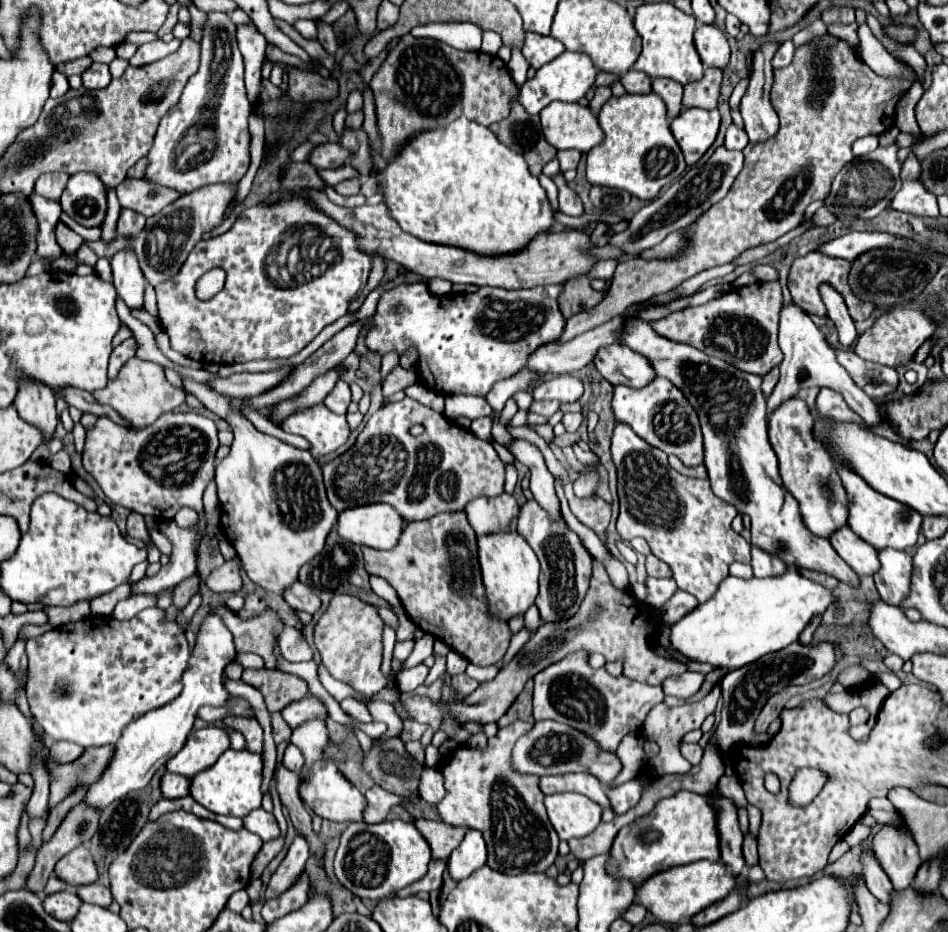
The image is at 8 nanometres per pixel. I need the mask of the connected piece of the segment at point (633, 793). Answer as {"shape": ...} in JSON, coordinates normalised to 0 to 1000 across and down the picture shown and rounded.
{"shape":[[[672,832],[672,834],[668,834],[666,838],[661,838],[661,840],[653,842],[653,844],[640,847],[640,855],[642,855],[642,859],[645,859],[647,870],[649,870],[651,874],[655,874],[655,872],[664,870],[666,866],[670,866],[672,859],[674,859],[674,855],[676,855],[676,851],[678,851],[678,844],[680,844],[680,842],[678,842],[678,838],[676,838],[674,832]]]}

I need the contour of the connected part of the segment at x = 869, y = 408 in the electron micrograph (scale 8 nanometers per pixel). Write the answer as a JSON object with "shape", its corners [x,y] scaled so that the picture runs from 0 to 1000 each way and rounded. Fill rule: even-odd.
{"shape":[[[839,325],[834,327],[826,327],[824,329],[824,336],[822,336],[822,372],[828,381],[828,385],[824,387],[822,392],[822,398],[824,398],[824,405],[822,405],[822,411],[818,413],[815,422],[809,426],[809,447],[813,447],[813,443],[824,435],[828,432],[830,428],[839,426],[843,422],[843,417],[853,417],[853,415],[874,415],[879,420],[885,420],[891,430],[896,432],[896,437],[906,443],[915,456],[923,456],[929,450],[929,443],[927,443],[927,437],[925,432],[912,424],[902,411],[900,407],[896,405],[896,400],[883,389],[881,385],[881,379],[879,374],[874,374],[874,368],[870,364],[870,359],[866,357],[866,353],[855,344],[855,340]]]}

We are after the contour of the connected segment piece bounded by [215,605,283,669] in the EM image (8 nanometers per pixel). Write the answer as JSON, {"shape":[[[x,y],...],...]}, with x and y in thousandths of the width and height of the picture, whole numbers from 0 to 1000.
{"shape":[[[231,649],[227,656],[233,658],[237,671],[246,679],[250,701],[271,701],[280,707],[280,716],[284,716],[284,718],[292,716],[290,703],[288,703],[288,692],[290,692],[290,686],[296,677],[299,668],[290,660],[290,656],[280,653],[273,662],[263,664],[263,666],[254,666],[252,660],[246,658],[244,653],[239,653],[237,649]]]}

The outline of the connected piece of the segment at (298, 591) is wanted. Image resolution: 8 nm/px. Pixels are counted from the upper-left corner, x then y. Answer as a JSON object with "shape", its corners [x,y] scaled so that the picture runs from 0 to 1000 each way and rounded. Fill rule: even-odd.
{"shape":[[[311,623],[301,636],[299,636],[301,645],[311,653],[311,656],[324,656],[324,658],[332,658],[339,651],[339,643],[320,626]]]}

